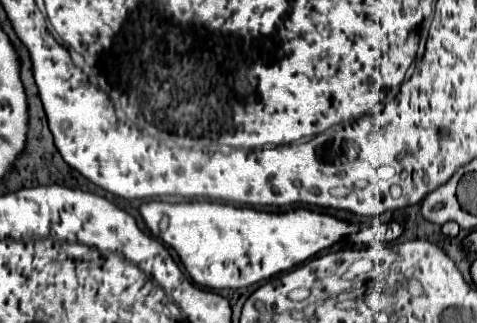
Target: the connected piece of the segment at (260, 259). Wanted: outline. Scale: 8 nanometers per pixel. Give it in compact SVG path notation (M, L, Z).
M148 201L140 205L140 215L154 237L176 249L192 281L206 289L240 289L266 281L308 261L318 251L332 247L348 233L356 231L356 225L308 209L266 213L250 207L208 201L186 201L174 205Z

